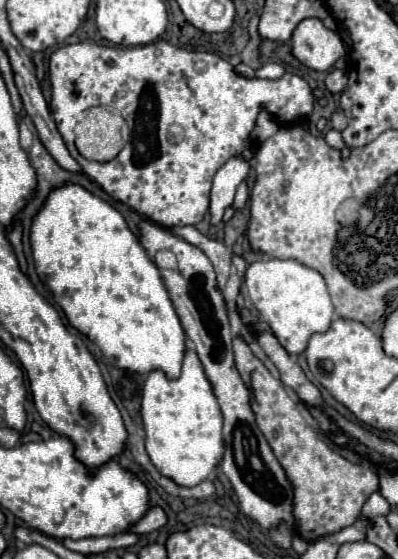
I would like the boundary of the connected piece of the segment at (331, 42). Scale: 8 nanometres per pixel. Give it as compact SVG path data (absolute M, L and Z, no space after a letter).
M303 20L293 32L293 54L313 70L331 70L345 54L337 32L323 26L321 20Z

